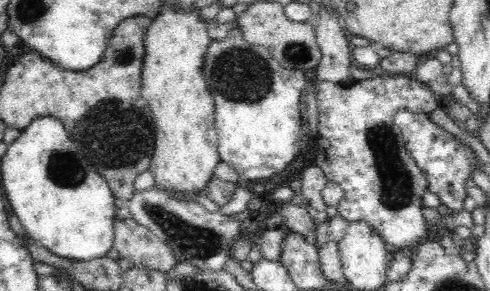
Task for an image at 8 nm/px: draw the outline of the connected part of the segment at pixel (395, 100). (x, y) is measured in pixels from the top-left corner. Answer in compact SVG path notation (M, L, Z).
M382 74L379 77L354 81L349 85L344 85L344 83L335 83L322 81L317 86L317 91L315 92L317 109L319 112L319 121L316 124L317 135L318 138L315 139L317 151L316 156L319 161L315 163L315 166L320 167L328 182L334 182L342 188L344 192L344 196L342 196L342 200L340 200L340 204L338 204L338 215L343 219L346 219L348 223L350 222L366 222L373 227L373 230L380 234L380 236L385 240L390 249L400 248L412 248L412 246L416 246L418 242L428 238L429 236L435 235L432 228L429 227L430 223L423 218L422 210L423 210L423 195L428 191L427 179L426 176L422 173L422 170L418 167L418 164L411 158L410 152L407 150L405 146L405 141L403 140L403 135L401 134L400 128L394 124L394 115L401 111L402 109L414 112L414 113L422 113L429 115L430 112L434 112L440 105L443 103L442 99L436 96L434 92L432 92L423 82L418 81L416 78L412 76L406 75L398 75L395 77L386 77Z

